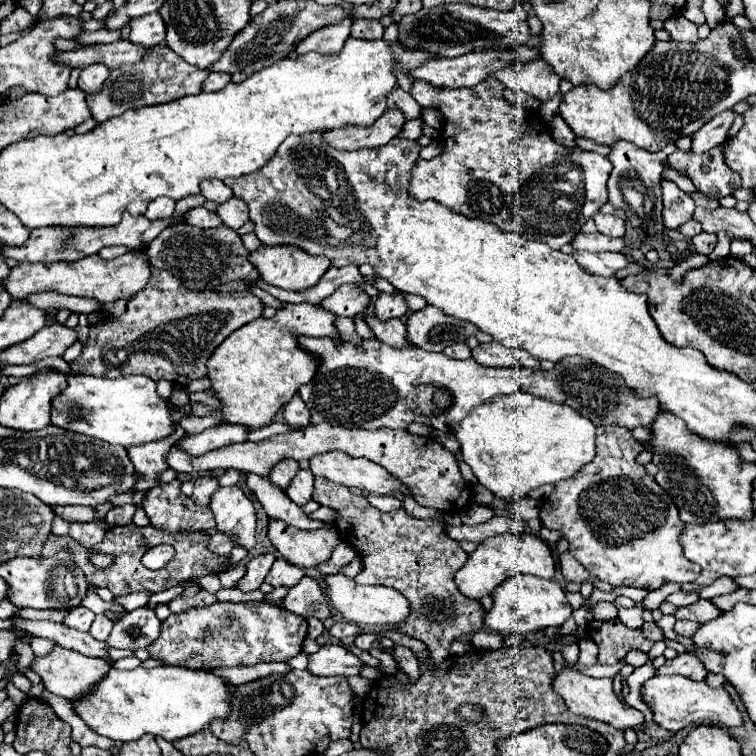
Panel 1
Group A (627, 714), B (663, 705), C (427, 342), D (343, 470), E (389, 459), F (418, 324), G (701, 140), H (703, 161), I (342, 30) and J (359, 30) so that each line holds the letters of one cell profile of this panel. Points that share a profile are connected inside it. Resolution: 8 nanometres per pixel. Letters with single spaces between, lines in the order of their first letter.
A
B
C F
D
E
G
H
I
J

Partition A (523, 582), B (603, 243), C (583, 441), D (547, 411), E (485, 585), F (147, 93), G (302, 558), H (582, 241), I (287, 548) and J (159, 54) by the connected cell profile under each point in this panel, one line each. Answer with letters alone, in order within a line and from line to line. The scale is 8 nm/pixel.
A
B H
C D
E
F J
G I

